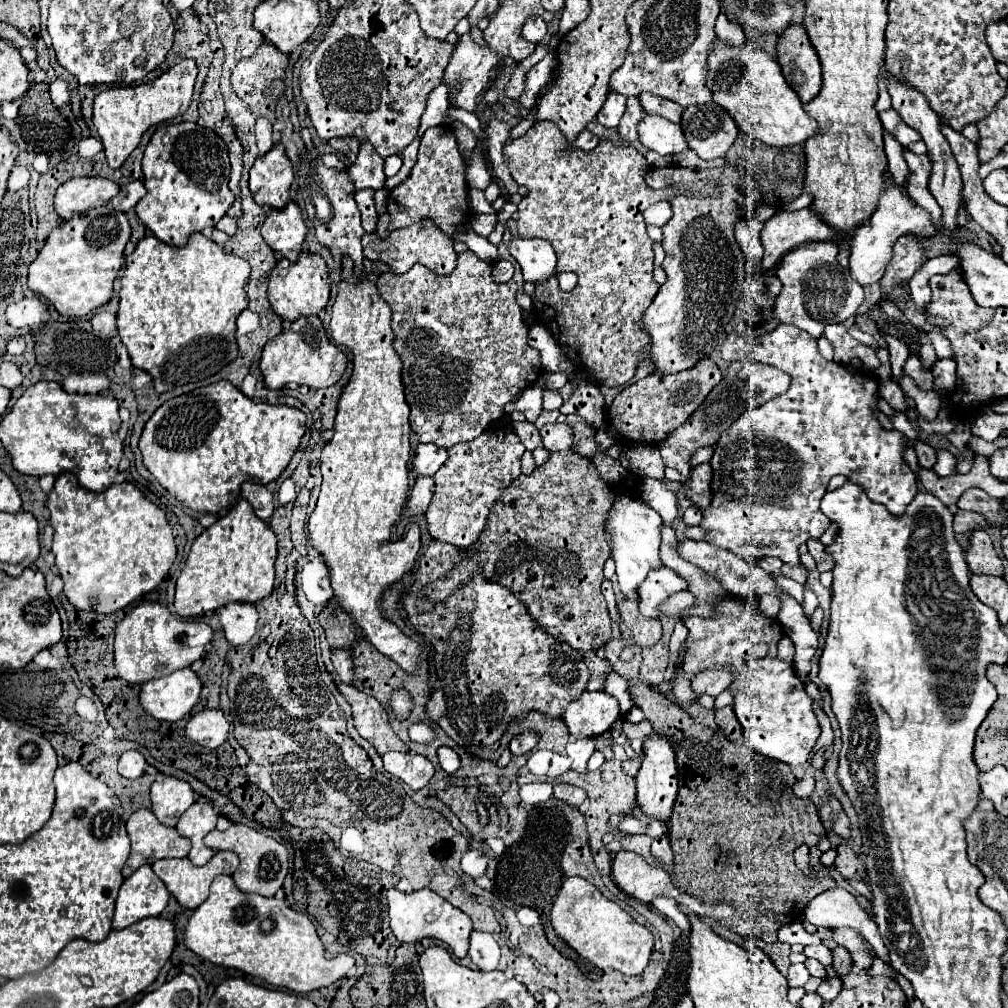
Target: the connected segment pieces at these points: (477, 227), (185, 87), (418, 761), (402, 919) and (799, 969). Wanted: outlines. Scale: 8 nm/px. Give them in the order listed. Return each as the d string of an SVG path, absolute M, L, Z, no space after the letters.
M475 214L471 220L471 226L479 236L489 236L495 224L497 224L497 214Z
M181 60L153 82L139 86L115 86L101 92L95 98L93 124L101 136L103 152L111 168L119 168L127 160L127 156L139 146L141 134L145 134L153 124L173 120L175 116L181 116L189 108L195 78L197 78L195 62Z
M387 752L383 754L383 764L389 774L395 778L401 778L405 784L409 784L413 790L421 790L429 784L435 770L433 764L419 754L401 754L401 752Z
M391 888L387 890L387 904L389 904L389 926L399 942L415 944L415 942L421 942L423 938L437 938L445 942L457 958L467 956L469 934L473 930L471 918L459 908L451 906L445 898L441 898L433 890L423 888L411 894L403 894L397 888Z
M791 964L791 966L789 966L789 974L787 974L789 986L803 986L809 978L811 978L811 976L809 976L805 964Z

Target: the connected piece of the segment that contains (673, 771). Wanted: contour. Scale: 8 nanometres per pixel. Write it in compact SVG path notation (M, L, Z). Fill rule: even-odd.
M653 732L643 738L643 750L645 750L645 760L637 774L637 806L651 820L667 824L671 820L673 804L677 798L677 764L675 764L673 744L669 738Z

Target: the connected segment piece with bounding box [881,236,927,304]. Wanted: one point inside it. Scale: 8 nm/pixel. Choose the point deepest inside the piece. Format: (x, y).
(909, 257)

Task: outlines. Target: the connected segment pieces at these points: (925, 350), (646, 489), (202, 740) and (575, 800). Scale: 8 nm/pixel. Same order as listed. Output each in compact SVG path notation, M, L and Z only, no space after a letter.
M923 344L923 346L919 348L919 358L921 358L921 366L923 366L925 370L929 370L929 368L933 366L933 362L937 360L937 354L935 354L935 350L933 350L931 344Z
M645 478L639 494L663 518L663 524L673 524L673 520L677 518L677 496L671 494L664 483L655 478Z
M201 710L185 726L187 738L209 750L215 750L227 740L227 730L229 722L221 710Z
M555 784L553 786L553 796L557 800L563 800L565 804L569 804L573 808L579 808L583 804L583 800L587 798L583 788L577 788L577 786L571 786L571 784Z

